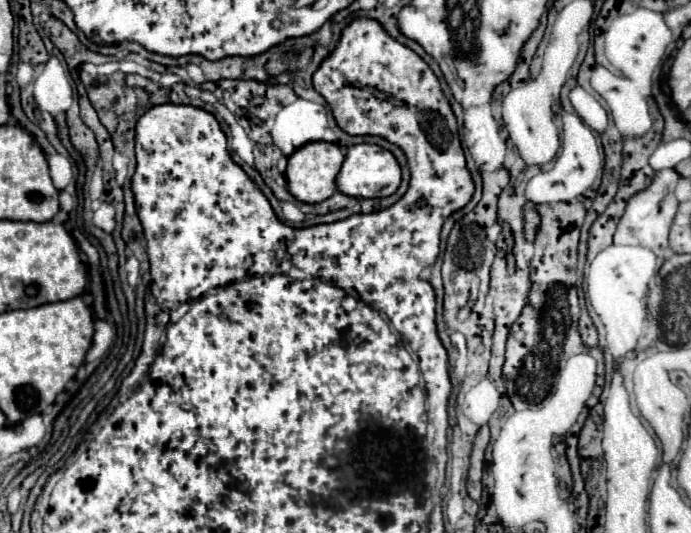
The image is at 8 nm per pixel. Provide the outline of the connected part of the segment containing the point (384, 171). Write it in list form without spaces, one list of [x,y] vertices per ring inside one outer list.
[[[357,144],[351,146],[345,154],[343,166],[335,178],[337,188],[353,198],[383,198],[383,196],[391,196],[401,182],[401,168],[395,160],[395,156],[375,144]]]

